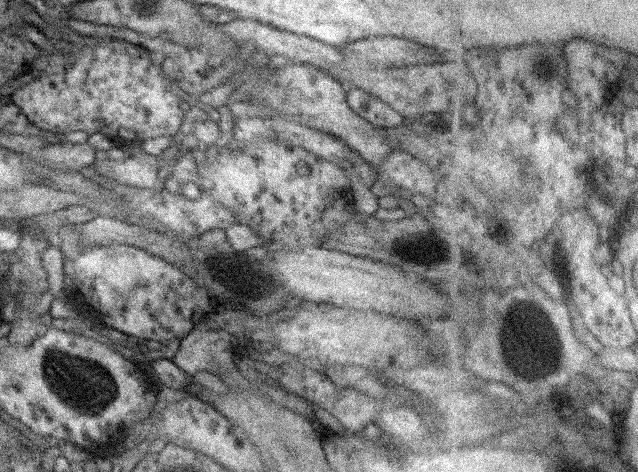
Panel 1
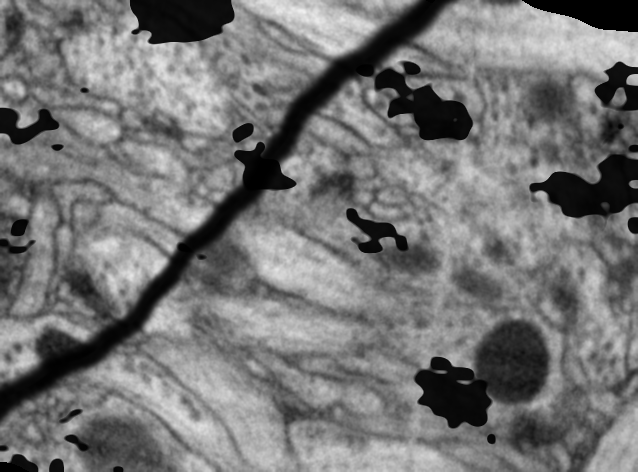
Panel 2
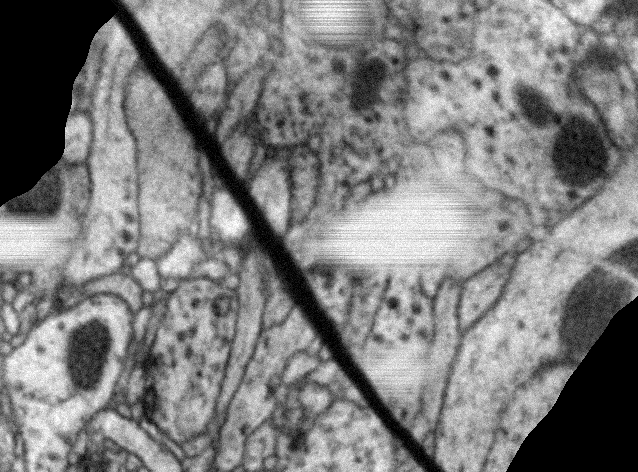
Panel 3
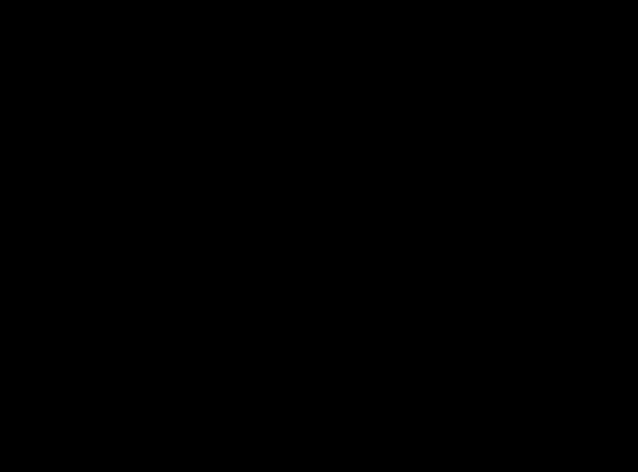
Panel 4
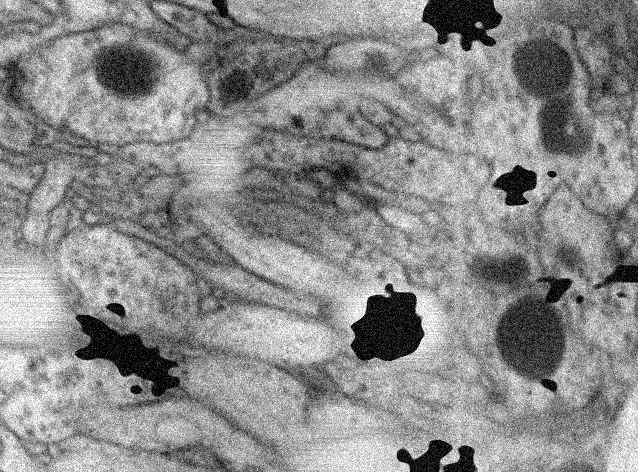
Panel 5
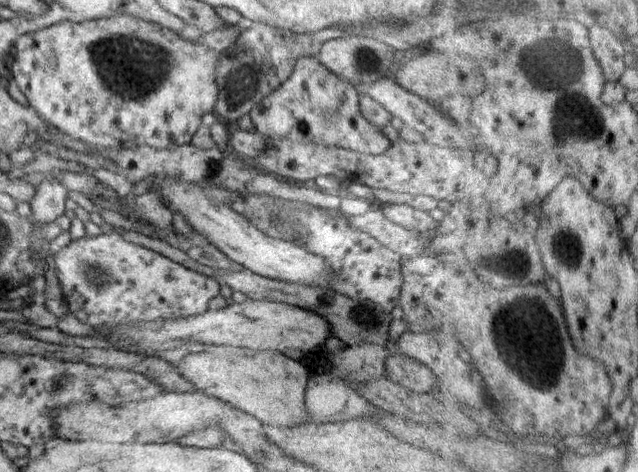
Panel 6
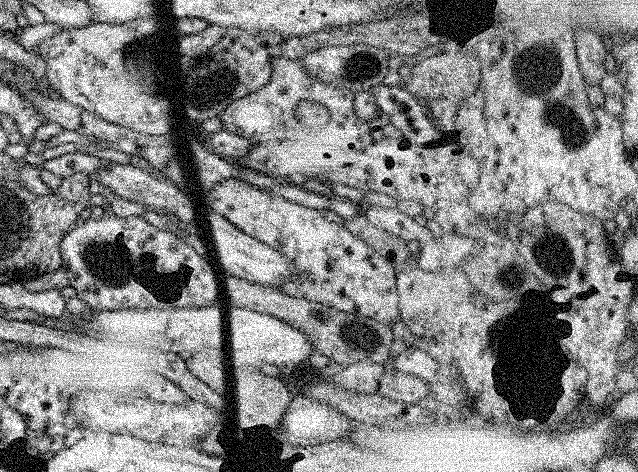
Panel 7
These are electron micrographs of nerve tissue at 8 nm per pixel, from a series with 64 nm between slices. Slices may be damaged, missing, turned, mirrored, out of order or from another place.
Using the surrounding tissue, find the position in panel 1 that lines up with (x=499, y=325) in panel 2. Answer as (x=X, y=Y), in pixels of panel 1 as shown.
(x=508, y=306)

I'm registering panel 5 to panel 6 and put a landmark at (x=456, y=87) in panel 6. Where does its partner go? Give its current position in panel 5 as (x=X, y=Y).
(x=458, y=89)

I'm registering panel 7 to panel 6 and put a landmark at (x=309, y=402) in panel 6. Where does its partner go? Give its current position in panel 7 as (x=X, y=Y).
(x=290, y=425)

